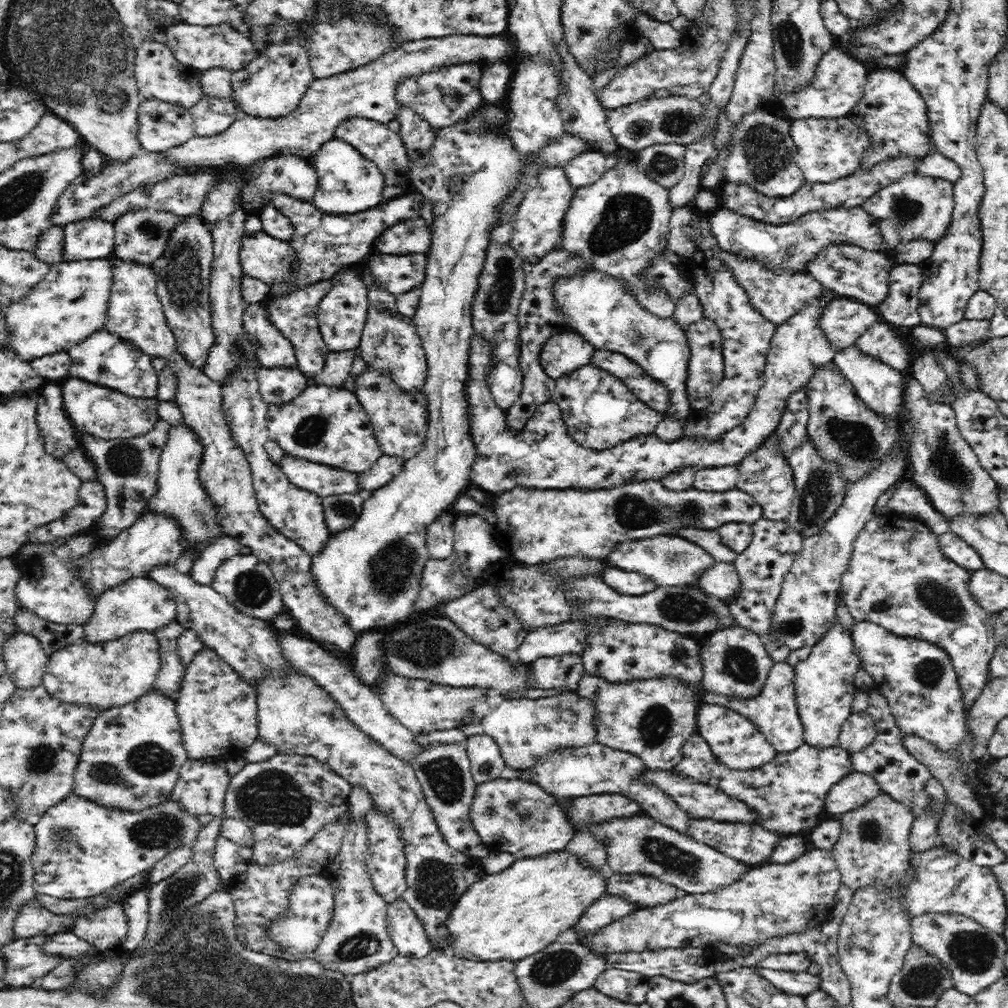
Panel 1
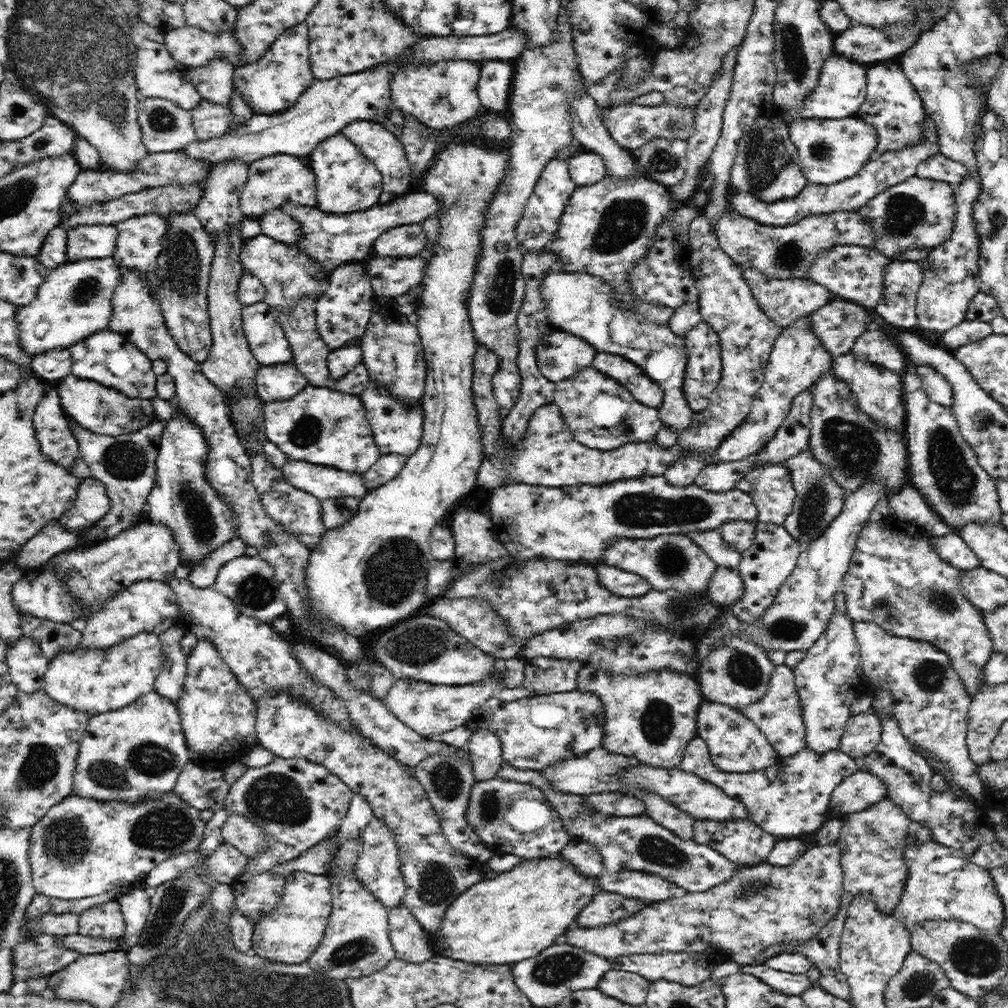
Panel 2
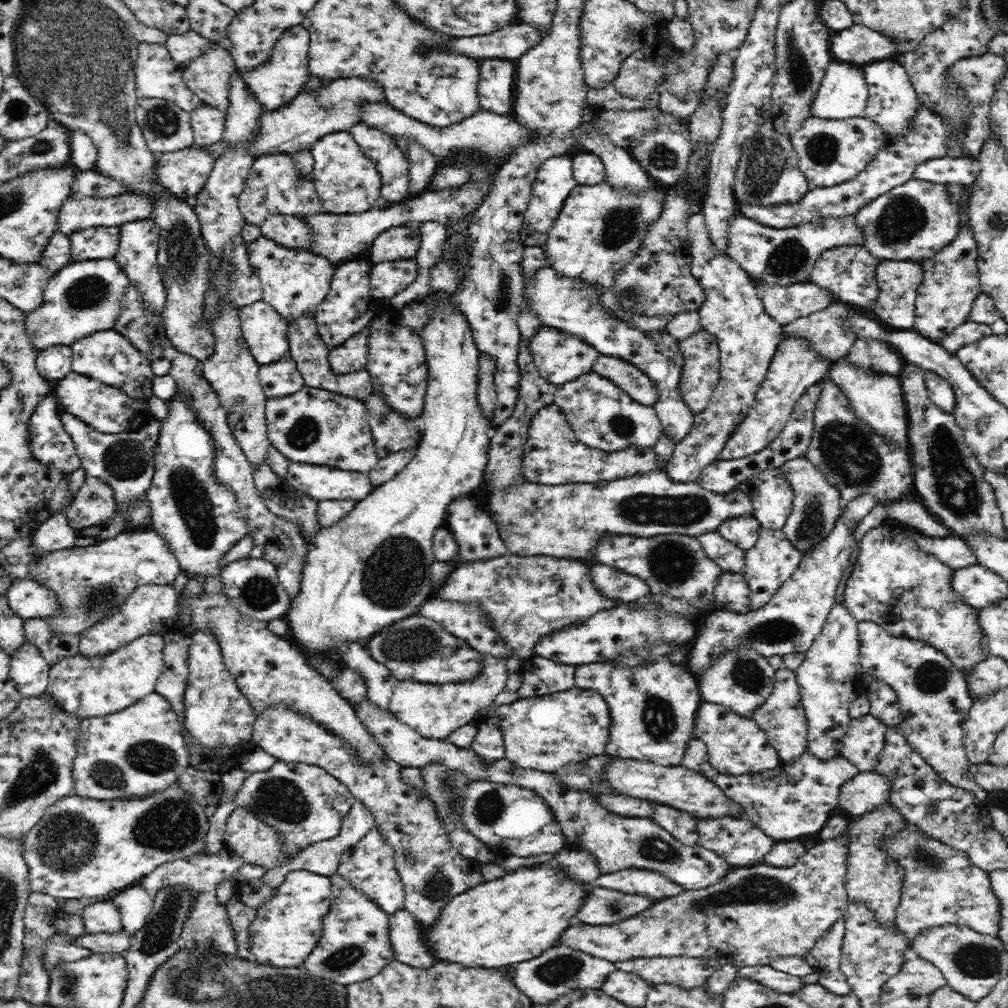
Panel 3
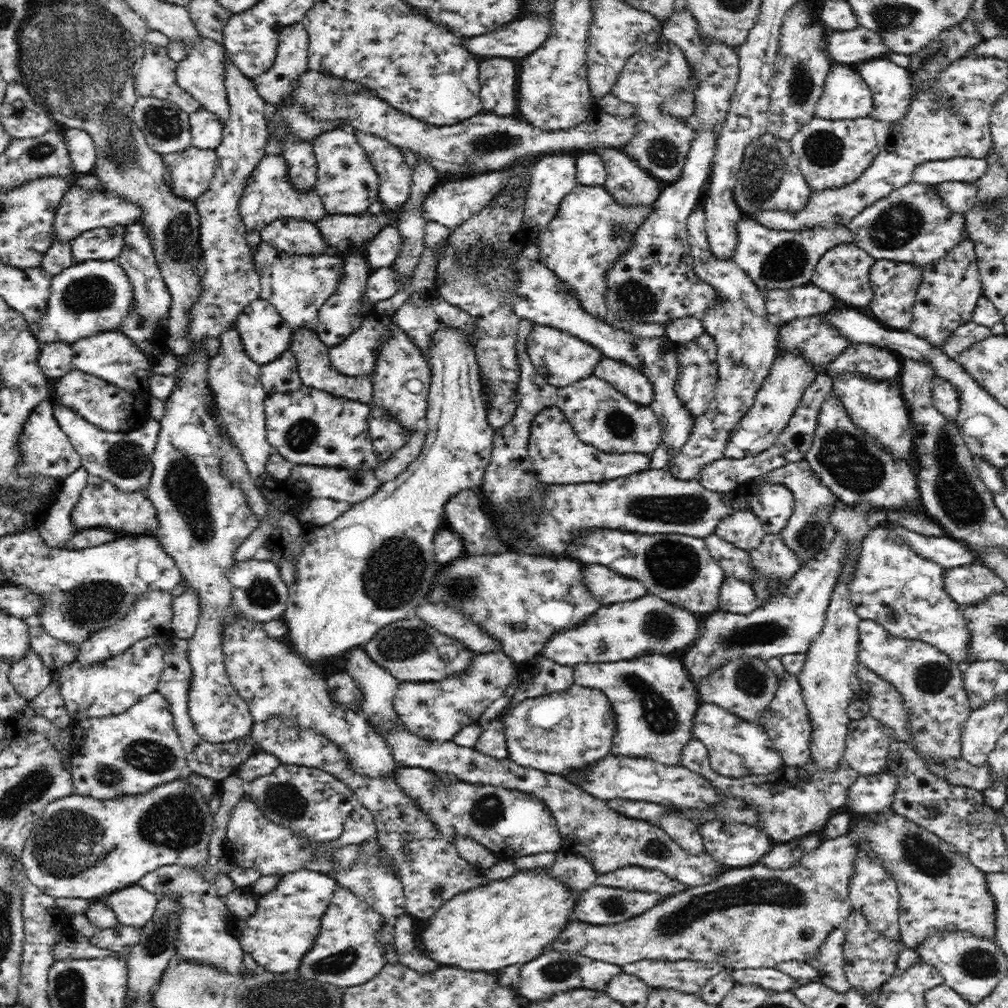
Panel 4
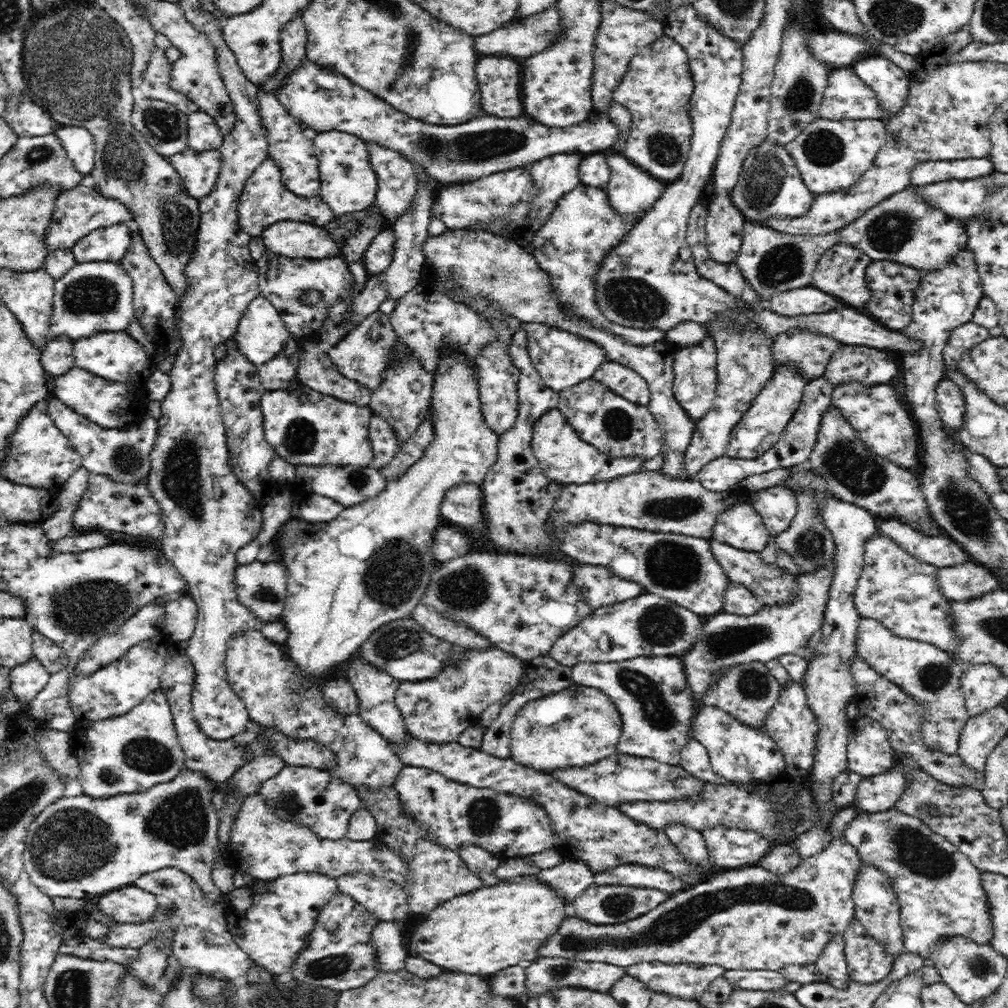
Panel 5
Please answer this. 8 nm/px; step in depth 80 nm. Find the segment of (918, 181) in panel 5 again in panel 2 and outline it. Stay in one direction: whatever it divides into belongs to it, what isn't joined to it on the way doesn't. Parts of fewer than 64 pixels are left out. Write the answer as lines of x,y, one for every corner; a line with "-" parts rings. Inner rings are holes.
938,152
918,163
916,175
922,178
944,180
955,187
964,178
964,166

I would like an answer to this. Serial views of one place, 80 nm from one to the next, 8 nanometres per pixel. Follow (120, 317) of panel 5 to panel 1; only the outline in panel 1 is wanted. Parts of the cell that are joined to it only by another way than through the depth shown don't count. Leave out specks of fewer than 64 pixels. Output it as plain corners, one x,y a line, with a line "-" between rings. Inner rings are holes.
107,259
70,262
60,260
51,263
48,274
40,282
31,285
25,295
14,301
4,301
1,310
8,349
21,360
32,363
46,356
68,352
72,346
78,346
79,342
103,328
110,286
110,261

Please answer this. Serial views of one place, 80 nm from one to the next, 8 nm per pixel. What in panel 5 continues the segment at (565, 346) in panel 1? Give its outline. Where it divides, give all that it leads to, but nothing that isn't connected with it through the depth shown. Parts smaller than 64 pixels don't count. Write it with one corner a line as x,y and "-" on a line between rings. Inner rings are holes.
525,323
525,329
528,337
528,353
533,366
544,383
558,392
592,379
598,366
601,366
607,358
592,341
586,341
566,330
550,328
540,323

